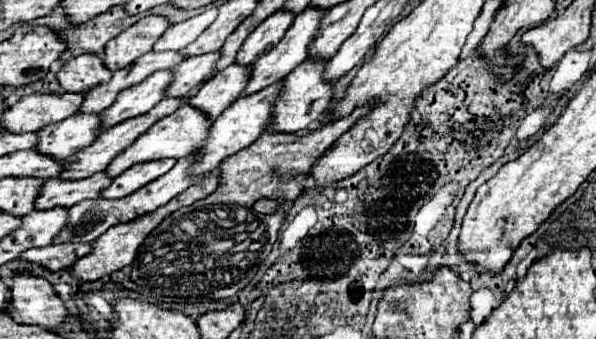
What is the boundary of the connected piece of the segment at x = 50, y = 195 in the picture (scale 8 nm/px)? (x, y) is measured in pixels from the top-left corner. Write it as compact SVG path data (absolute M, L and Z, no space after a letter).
M106 172L84 180L44 180L40 194L34 202L36 210L52 210L52 208L70 208L86 198L100 198L100 192L110 184Z

